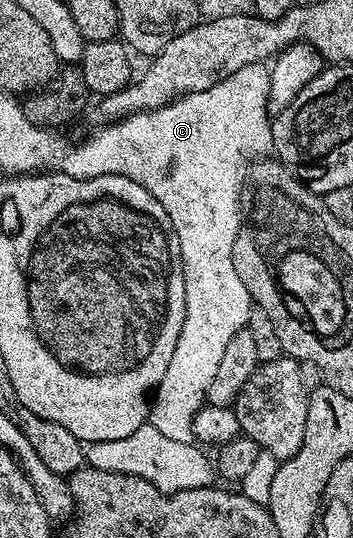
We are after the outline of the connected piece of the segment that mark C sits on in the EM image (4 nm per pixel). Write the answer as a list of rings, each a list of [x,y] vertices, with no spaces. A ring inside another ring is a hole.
[[[266,67],[245,68],[228,80],[217,82],[217,86],[209,86],[209,90],[190,92],[171,104],[135,112],[100,127],[103,129],[96,136],[77,145],[61,164],[62,171],[82,180],[102,176],[133,178],[137,186],[145,186],[145,190],[165,206],[165,214],[169,214],[169,222],[173,222],[173,230],[177,230],[185,274],[185,322],[181,326],[181,338],[177,338],[177,350],[173,350],[173,362],[169,362],[169,370],[165,378],[161,378],[149,404],[150,424],[161,430],[165,438],[174,438],[177,442],[192,439],[193,418],[207,403],[209,382],[213,382],[217,374],[225,346],[233,334],[248,327],[253,311],[249,290],[245,290],[245,282],[241,282],[237,270],[233,270],[233,242],[241,223],[239,176],[235,173],[235,164],[245,163],[247,151],[261,147],[263,140],[265,144],[265,138],[270,137],[270,85],[271,74]]]

